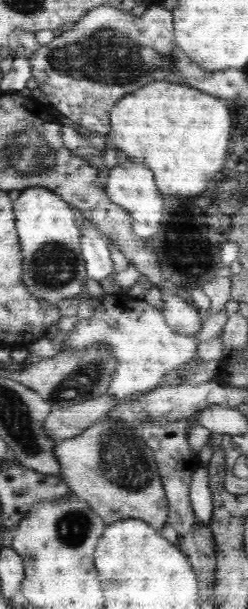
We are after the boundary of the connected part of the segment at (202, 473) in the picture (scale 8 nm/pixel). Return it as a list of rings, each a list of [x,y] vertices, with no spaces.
[[[199,466],[194,471],[189,496],[197,521],[209,527],[213,515],[213,499],[209,486],[208,467]]]

